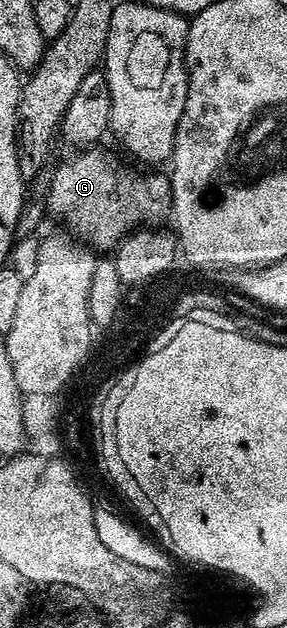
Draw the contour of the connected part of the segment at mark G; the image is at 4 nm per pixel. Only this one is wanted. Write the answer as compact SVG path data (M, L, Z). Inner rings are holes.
M100 148L75 152L71 161L64 162L51 175L48 209L53 216L55 213L62 217L71 229L67 230L91 250L113 251L134 230L158 227L165 217L167 220L171 212L170 178L162 171L143 171L133 164L125 165L116 154Z

